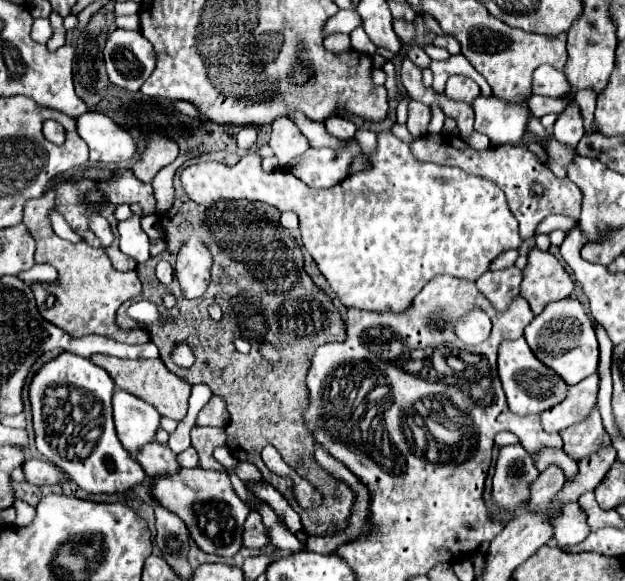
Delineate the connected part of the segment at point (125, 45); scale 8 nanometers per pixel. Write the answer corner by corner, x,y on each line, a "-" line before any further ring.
116,29
106,39
104,61
106,73
114,85
138,91
154,71
156,53
140,31

